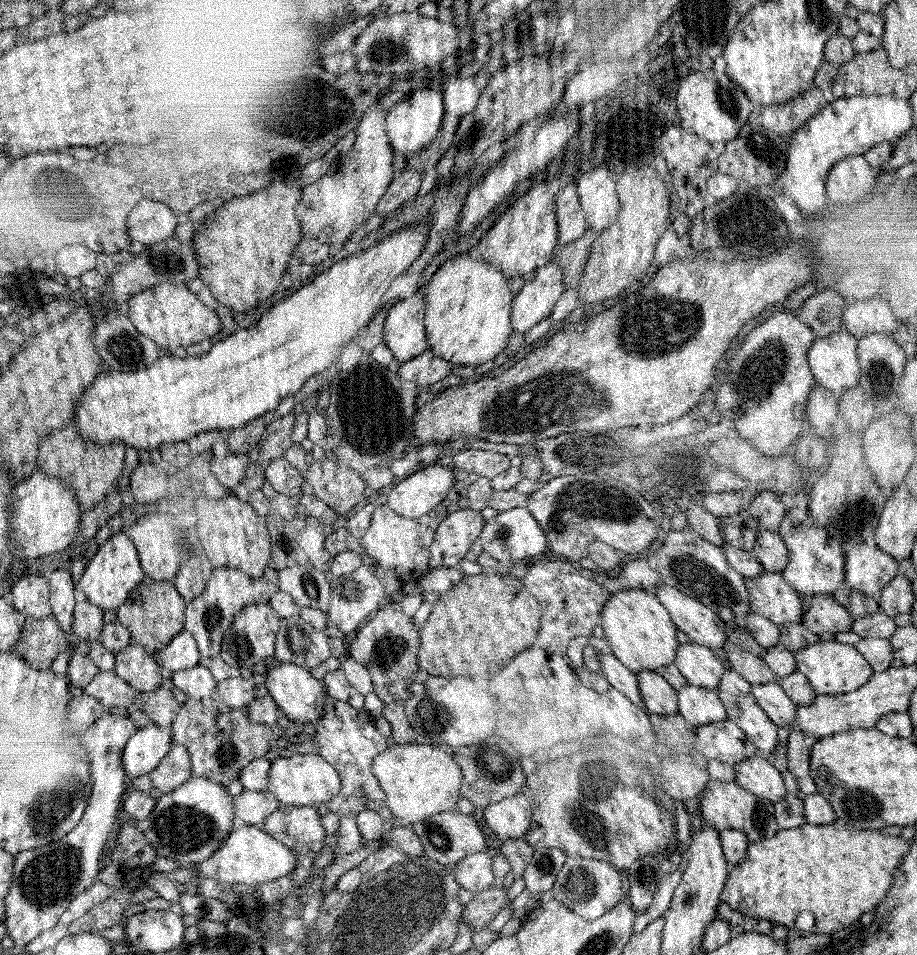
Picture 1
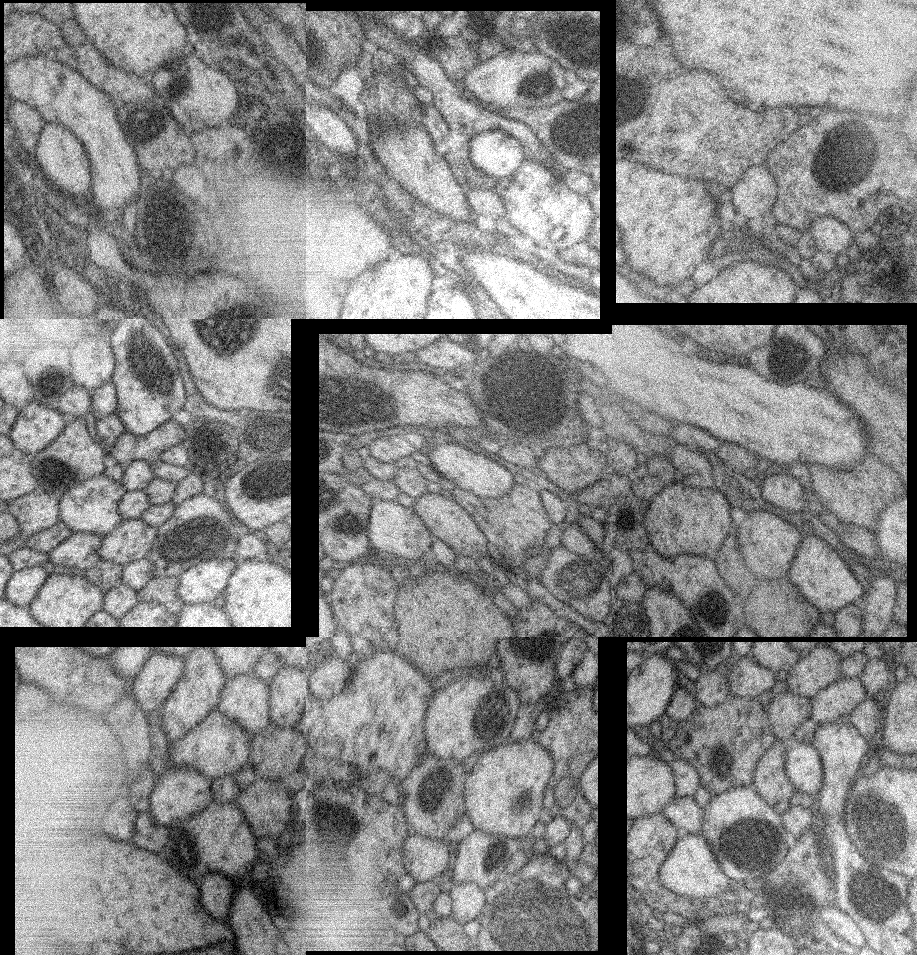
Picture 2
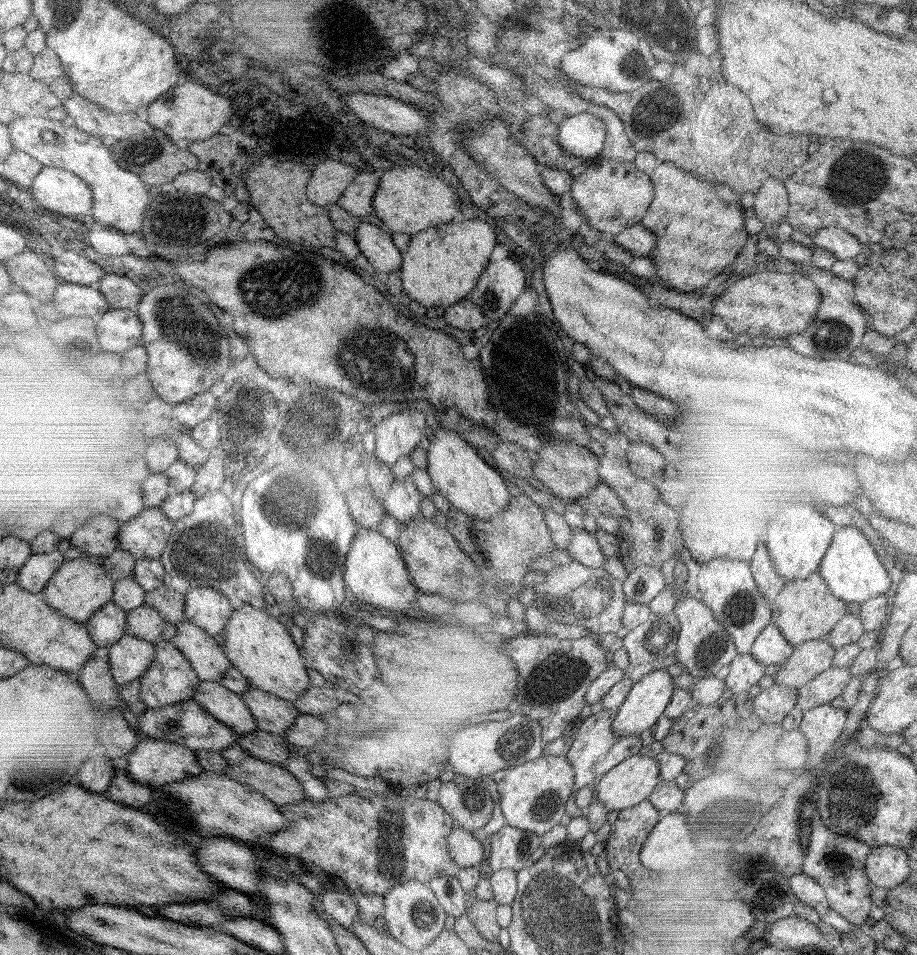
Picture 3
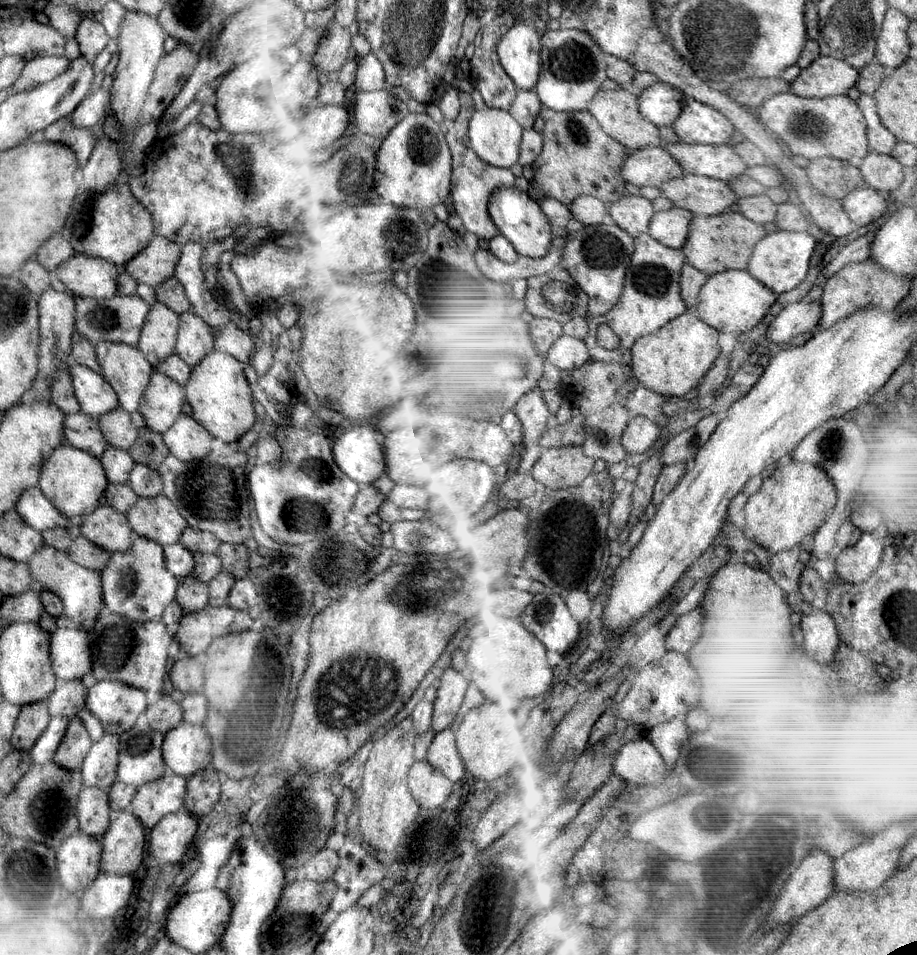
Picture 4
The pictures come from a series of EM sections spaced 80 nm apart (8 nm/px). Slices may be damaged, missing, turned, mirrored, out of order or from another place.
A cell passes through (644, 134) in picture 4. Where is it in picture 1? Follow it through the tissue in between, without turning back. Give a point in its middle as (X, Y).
(174, 774)

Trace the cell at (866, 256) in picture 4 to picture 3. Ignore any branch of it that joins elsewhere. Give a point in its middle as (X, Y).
(906, 540)

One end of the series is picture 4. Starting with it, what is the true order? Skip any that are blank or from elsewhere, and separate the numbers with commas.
4, 3, 2, 1

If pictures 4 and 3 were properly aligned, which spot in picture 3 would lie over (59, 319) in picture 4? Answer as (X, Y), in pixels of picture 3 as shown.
(113, 730)

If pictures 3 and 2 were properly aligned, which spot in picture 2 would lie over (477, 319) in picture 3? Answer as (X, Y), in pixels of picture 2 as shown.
(461, 354)

